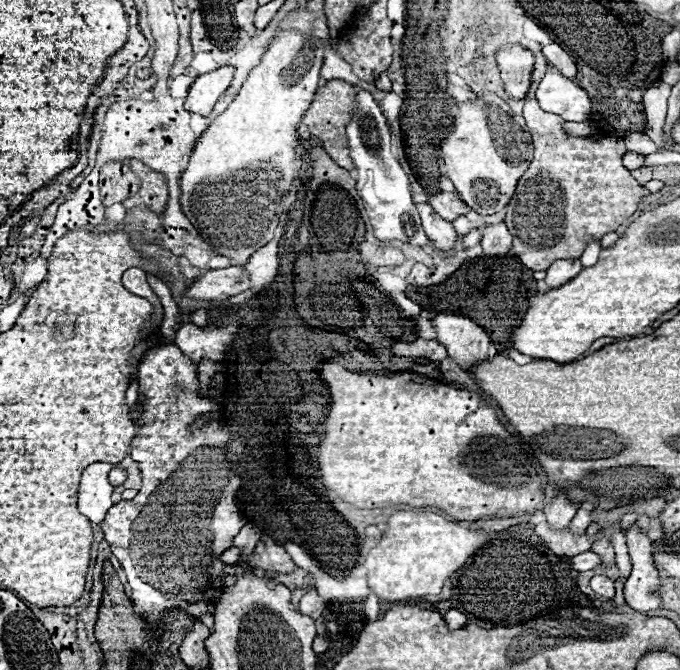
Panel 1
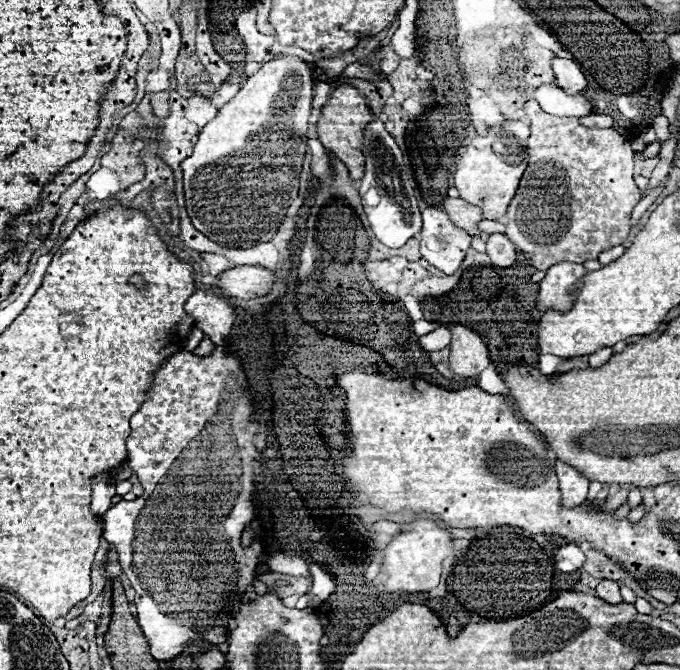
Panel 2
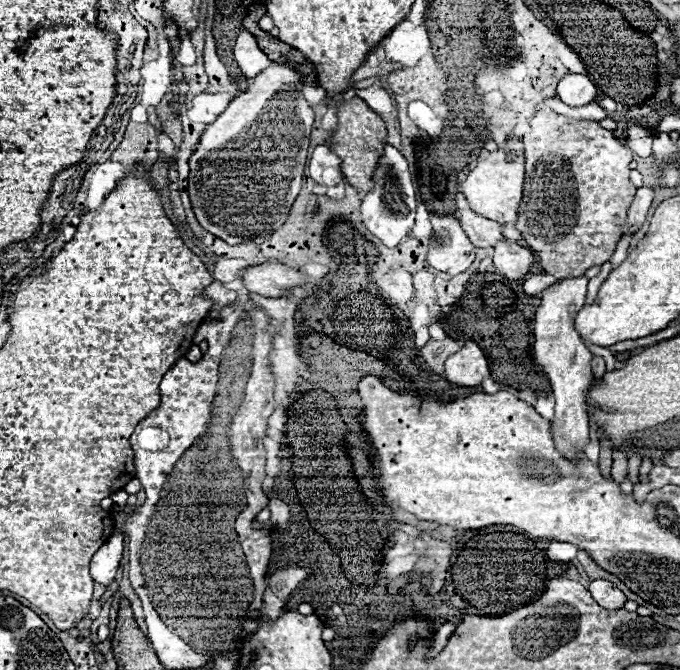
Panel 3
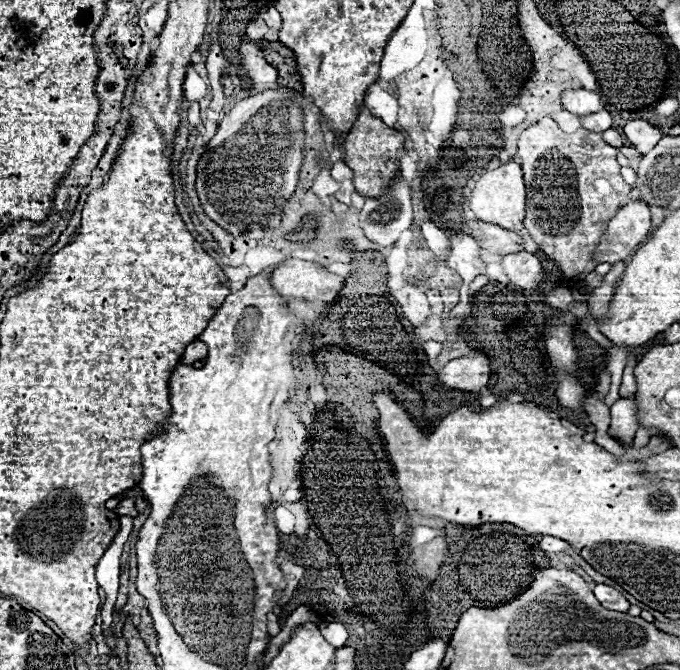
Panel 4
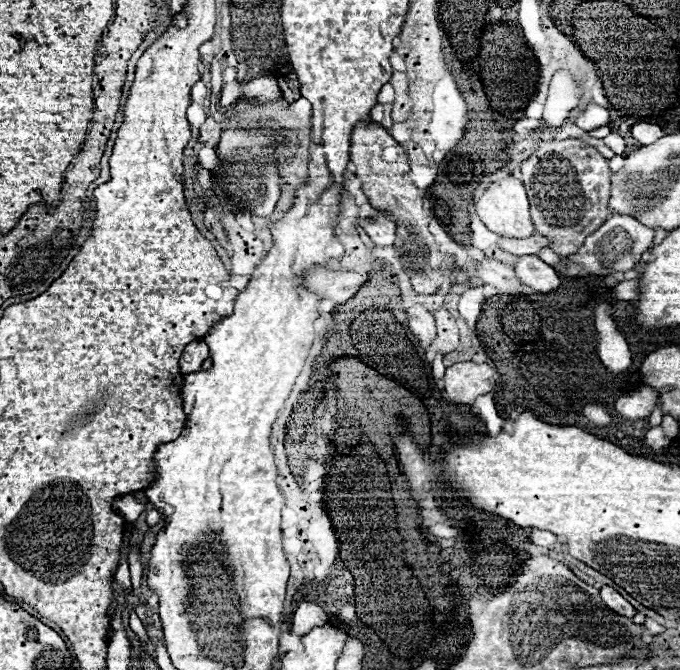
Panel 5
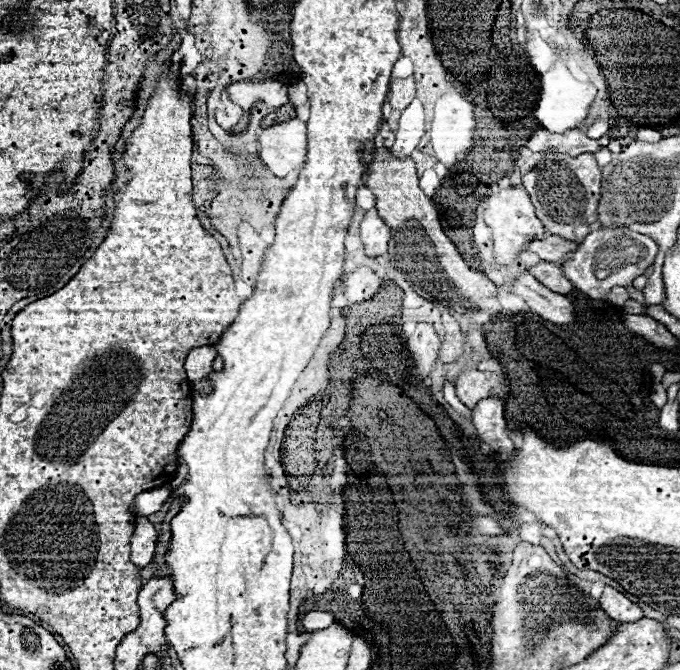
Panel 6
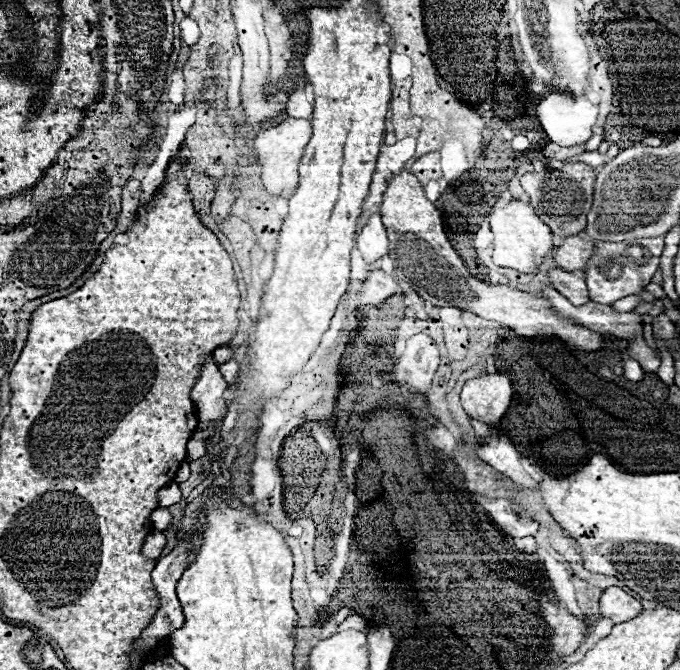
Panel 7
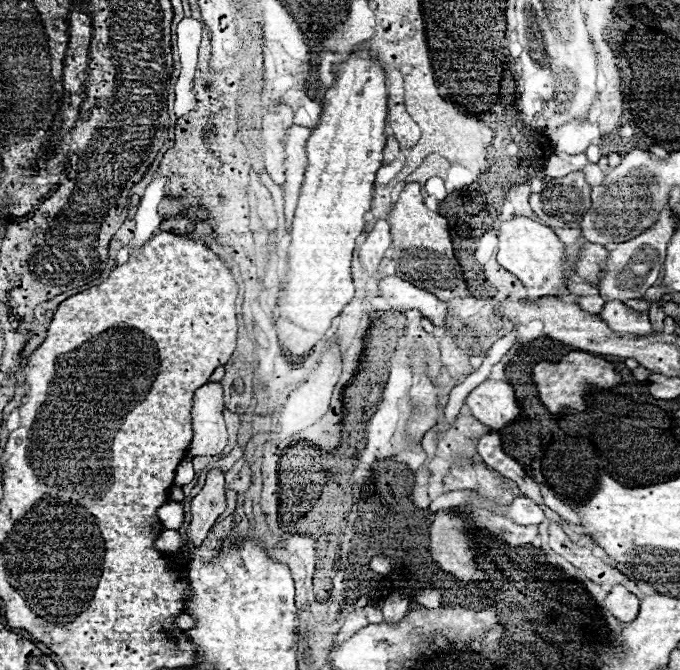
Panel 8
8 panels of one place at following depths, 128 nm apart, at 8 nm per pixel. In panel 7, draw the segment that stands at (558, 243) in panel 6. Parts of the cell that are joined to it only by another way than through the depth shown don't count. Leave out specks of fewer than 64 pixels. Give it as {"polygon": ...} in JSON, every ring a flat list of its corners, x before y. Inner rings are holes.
{"polygon":[[568,236,552,250,552,258,556,260,556,264,568,272,584,270,592,254,594,254,594,244,584,242,580,236]]}

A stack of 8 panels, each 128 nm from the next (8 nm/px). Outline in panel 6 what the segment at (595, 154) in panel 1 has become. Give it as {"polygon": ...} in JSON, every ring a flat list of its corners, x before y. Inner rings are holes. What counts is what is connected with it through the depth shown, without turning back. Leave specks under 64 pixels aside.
{"polygon":[[592,152,580,156,568,154,544,154,538,166,522,176,522,186,528,190,536,216,548,234,562,236,564,240,574,240,580,244,588,232,598,224,598,200,602,190,602,170,596,164]]}

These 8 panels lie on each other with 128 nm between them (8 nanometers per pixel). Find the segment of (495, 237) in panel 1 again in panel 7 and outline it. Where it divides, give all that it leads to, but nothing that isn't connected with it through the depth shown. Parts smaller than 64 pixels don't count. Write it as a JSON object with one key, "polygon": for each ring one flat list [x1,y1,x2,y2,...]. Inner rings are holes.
{"polygon":[[550,268,548,280,550,280,550,284,552,284,562,296,566,296,572,304,582,306,582,304,590,302,588,290,586,290,586,282,584,282,584,278,582,278,580,274,566,272,566,270,562,270,562,268]]}

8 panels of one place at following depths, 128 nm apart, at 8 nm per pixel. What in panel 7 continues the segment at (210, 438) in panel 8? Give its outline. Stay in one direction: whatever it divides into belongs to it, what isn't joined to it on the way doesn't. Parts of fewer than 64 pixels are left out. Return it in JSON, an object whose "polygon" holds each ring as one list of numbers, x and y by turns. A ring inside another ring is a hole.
{"polygon":[[212,354,206,356,206,360,200,366,200,376,196,378,196,384,192,388,192,402,194,402,200,426,224,416,226,404,222,394,226,386,228,384,218,372,214,356],[204,432,192,434,192,438,187,443,187,457,190,461,196,460,206,454,206,445,204,444]]}

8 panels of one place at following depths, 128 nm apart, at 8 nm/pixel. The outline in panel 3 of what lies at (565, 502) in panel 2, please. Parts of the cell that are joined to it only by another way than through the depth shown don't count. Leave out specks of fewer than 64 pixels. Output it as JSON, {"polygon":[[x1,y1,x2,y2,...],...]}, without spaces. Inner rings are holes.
{"polygon":[[576,276,576,278,562,278,550,288,546,288,540,296,540,306,536,310,536,322,534,322,536,360,546,372,546,376,550,378,552,392,556,398,554,420,550,422,554,442,560,454,564,454,564,458,570,462,576,462,578,452,584,452,584,446,590,442,584,396,594,380,590,370,590,360,594,354,582,344,580,336,574,332,574,318,576,318,576,312,584,306,586,286,588,286,588,278]]}

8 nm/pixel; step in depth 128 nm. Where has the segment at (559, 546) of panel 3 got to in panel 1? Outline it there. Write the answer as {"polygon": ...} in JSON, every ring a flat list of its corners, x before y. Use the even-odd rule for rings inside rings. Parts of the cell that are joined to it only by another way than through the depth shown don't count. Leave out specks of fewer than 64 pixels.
{"polygon":[[582,552,578,556,570,558,570,568,576,572,586,572,586,570,594,570,596,566,600,566,602,560,598,554,594,552]]}

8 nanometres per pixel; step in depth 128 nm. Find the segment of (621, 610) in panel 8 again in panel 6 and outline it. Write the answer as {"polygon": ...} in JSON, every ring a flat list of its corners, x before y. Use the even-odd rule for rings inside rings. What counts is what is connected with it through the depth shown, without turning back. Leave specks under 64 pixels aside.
{"polygon":[[612,586,604,588,604,594,600,598,600,606,612,620,616,620,620,624,634,622,634,620,640,620,644,616,644,612,634,602,630,602,624,594,614,590]]}

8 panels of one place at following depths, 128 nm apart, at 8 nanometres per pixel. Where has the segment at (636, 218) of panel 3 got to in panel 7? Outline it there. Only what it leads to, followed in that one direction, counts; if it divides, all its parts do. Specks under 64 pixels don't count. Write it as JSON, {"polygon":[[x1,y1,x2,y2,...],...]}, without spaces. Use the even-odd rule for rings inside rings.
{"polygon":[[632,238,622,242,596,242,594,256,588,260,584,280,588,284,590,300,600,304,612,304,630,294,638,294,652,280,658,270,658,262,664,250,662,238]]}

